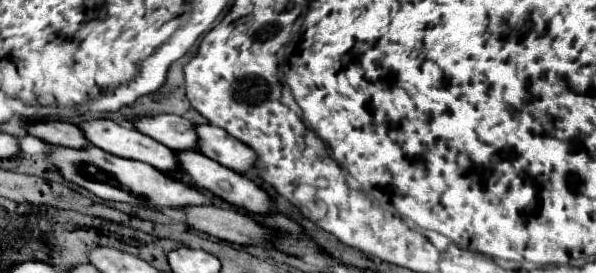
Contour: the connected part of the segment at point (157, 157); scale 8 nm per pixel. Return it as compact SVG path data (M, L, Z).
M90 119L80 123L78 127L84 133L86 141L90 141L94 147L100 147L102 151L148 163L166 173L178 169L174 151L150 139L148 135L142 135L140 131L132 131L130 127L122 127L110 119Z

